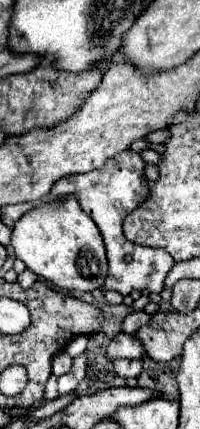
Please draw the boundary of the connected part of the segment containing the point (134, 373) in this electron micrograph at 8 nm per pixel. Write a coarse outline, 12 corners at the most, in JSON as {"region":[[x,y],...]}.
{"region":[[116,359],[114,369],[120,377],[138,377],[140,359]]}

